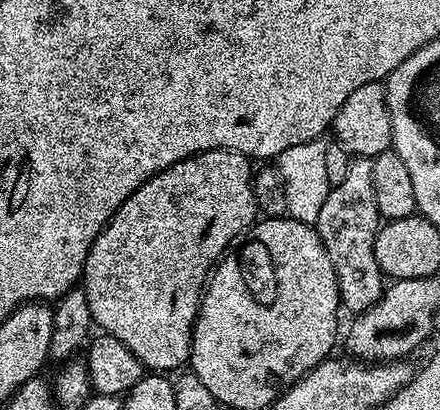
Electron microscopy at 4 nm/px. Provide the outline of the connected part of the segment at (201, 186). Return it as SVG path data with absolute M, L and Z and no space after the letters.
M209 150L203 154L195 154L192 158L185 158L176 164L172 164L166 170L160 171L155 178L150 178L143 186L136 188L124 204L110 217L109 224L96 236L92 248L86 257L86 263L82 269L80 279L81 289L86 291L88 296L88 308L94 317L94 326L101 333L110 334L124 348L132 352L141 360L143 367L150 372L170 372L177 366L185 367L190 360L190 341L194 335L194 321L198 319L198 307L202 305L204 287L220 259L231 249L230 241L239 234L245 235L256 221L256 203L254 200L254 184L252 181L251 159L237 154L235 150Z

